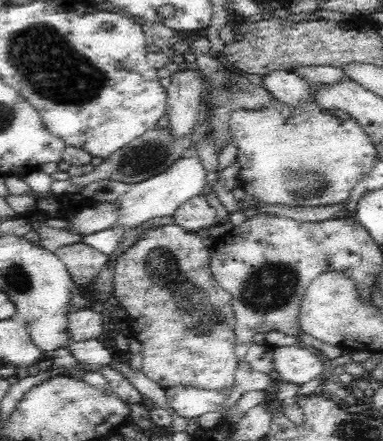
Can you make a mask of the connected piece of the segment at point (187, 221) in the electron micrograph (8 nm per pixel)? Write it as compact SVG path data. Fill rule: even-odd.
M204 195L194 196L180 204L173 214L175 224L196 234L205 233L210 227L218 225L216 220L216 211L208 205Z

